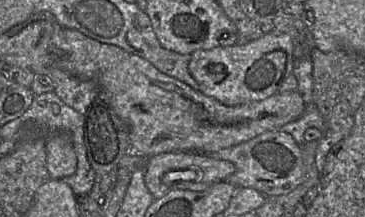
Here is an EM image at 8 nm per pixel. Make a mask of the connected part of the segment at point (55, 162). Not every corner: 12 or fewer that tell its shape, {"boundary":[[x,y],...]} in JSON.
{"boundary":[[68,135],[47,138],[46,167],[51,180],[76,172]]}

